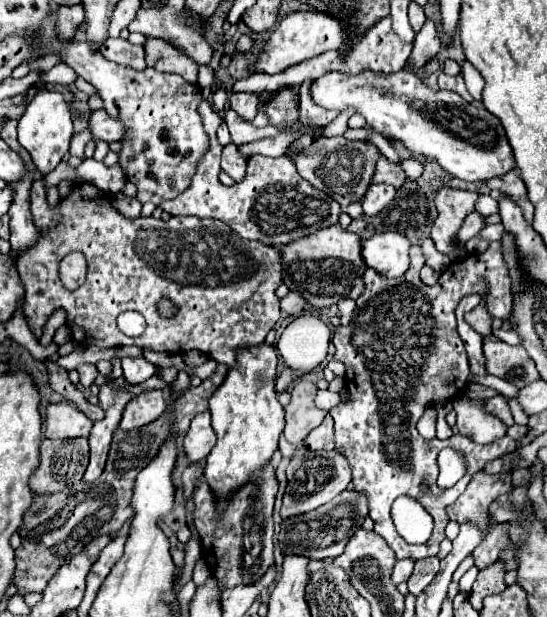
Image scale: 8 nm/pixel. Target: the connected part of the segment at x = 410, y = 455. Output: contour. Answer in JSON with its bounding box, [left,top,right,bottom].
[330,242,516,560]

